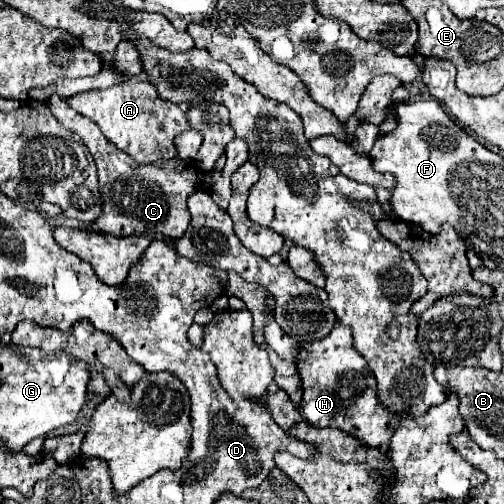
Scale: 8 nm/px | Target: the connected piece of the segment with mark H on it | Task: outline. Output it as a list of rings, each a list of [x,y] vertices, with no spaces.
[[[336,320],[332,334],[324,336],[324,340],[300,344],[296,368],[302,378],[300,414],[312,426],[344,430],[346,434],[364,440],[368,446],[386,448],[390,444],[390,438],[394,434],[392,420],[396,414],[380,404],[376,378],[372,376],[368,362],[354,348],[352,330],[348,326]]]

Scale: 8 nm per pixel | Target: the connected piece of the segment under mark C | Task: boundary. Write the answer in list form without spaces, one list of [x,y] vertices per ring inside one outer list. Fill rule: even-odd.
[[[52,94],[46,102],[54,118],[78,134],[92,154],[102,194],[102,214],[92,224],[92,232],[104,232],[112,236],[168,236],[180,238],[184,236],[190,224],[190,212],[186,208],[188,196],[198,188],[198,166],[194,160],[158,160],[152,164],[138,164],[126,152],[118,150],[112,142],[104,138],[100,128],[86,116],[74,112],[68,102],[64,102],[58,94]]]

